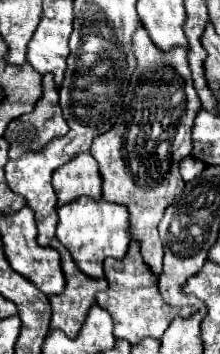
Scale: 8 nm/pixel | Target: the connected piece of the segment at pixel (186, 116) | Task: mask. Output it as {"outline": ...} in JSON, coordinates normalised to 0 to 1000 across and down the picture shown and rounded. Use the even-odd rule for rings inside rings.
{"outline":[[[627,68],[600,102],[600,141],[627,181],[600,203],[564,294],[609,299],[573,311],[482,379],[427,390],[409,429],[455,469],[473,565],[582,582],[600,672],[636,678],[664,746],[727,774],[745,712],[718,633],[745,593],[836,537],[809,463],[873,429],[873,345],[918,299],[873,243],[845,136],[809,130],[745,147],[700,130],[655,73]]]}

